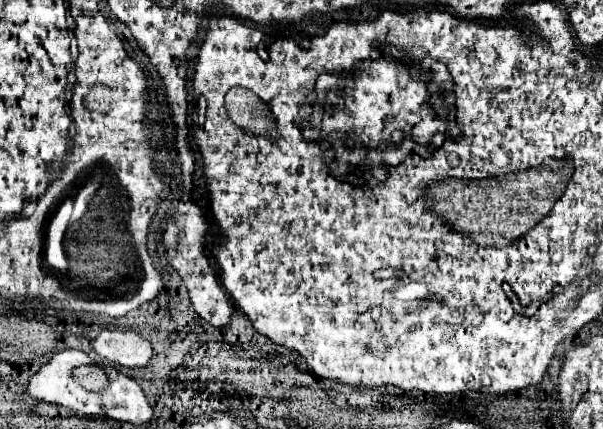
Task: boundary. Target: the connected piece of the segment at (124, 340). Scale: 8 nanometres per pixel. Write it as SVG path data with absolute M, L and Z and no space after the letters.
M103 329L95 339L95 353L109 363L123 367L147 367L153 347L135 331L109 331Z

